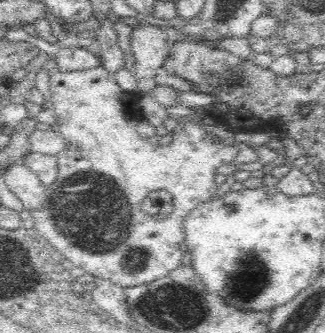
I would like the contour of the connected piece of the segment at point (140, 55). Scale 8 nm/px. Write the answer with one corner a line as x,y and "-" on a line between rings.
145,25
133,29
132,51
135,56
134,75
137,94
151,93
156,86
156,76
163,72
162,64
168,57
169,50
165,42
167,35
161,27

